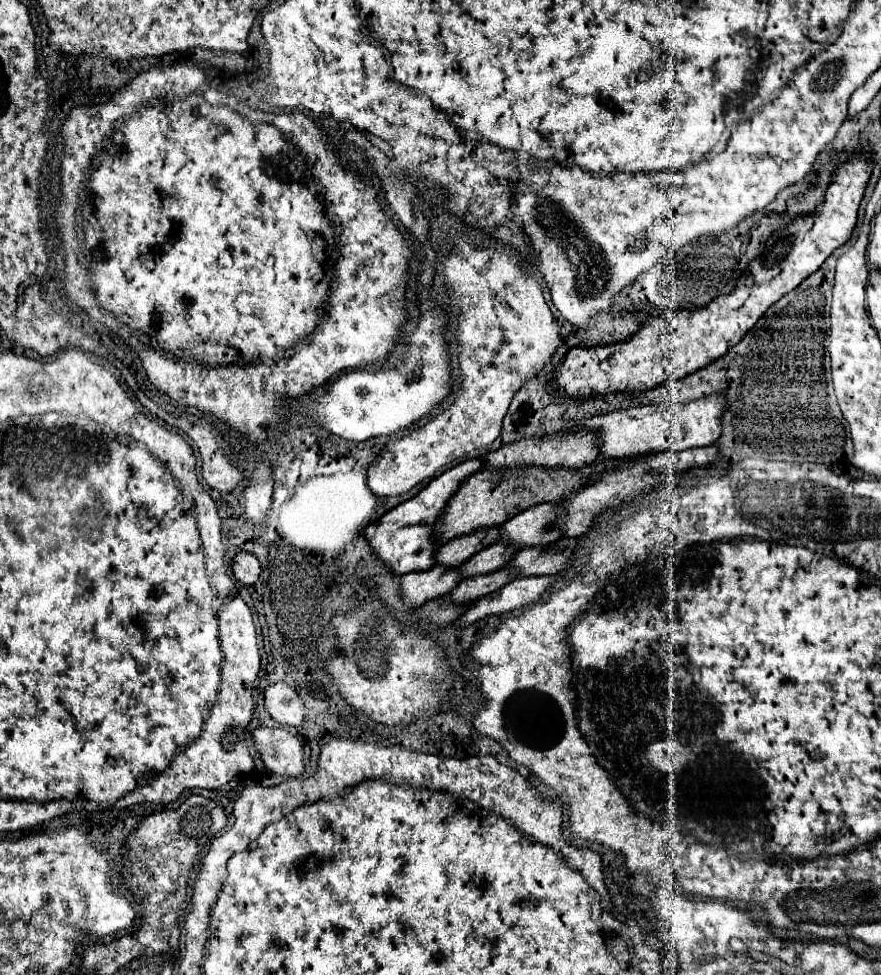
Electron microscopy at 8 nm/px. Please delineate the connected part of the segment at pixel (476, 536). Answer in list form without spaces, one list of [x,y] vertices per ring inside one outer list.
[[[499,527],[481,529],[481,531],[475,531],[471,535],[451,539],[437,549],[435,561],[437,561],[437,565],[449,565],[451,569],[459,567],[461,563],[471,559],[481,549],[493,545],[497,539],[499,539]]]

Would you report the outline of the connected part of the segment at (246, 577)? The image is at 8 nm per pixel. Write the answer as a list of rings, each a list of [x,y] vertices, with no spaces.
[[[239,553],[233,559],[233,575],[243,583],[243,585],[255,585],[259,579],[259,561],[251,553]]]

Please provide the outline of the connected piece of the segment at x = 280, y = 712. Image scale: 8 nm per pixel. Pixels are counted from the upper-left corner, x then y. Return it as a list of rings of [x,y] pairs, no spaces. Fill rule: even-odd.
[[[275,683],[265,689],[265,709],[281,725],[299,727],[305,721],[305,705],[287,683]]]

